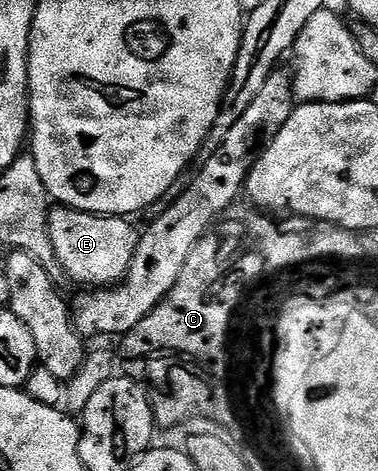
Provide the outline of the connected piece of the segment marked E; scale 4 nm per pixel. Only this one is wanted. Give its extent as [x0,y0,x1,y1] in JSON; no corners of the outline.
[49,204,140,287]

